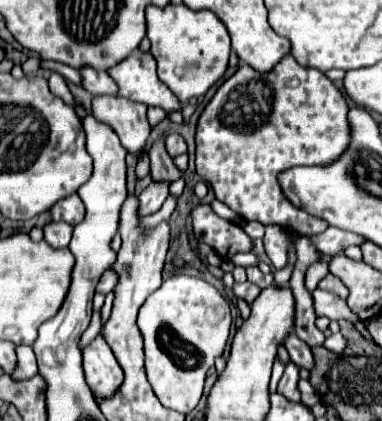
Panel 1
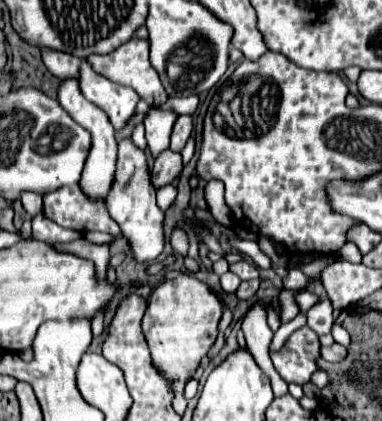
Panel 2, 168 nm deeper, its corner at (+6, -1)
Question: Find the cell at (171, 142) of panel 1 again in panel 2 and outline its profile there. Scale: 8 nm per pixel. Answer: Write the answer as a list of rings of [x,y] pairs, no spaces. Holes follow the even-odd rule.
[[[179,115],[173,125],[173,133],[171,133],[171,149],[181,151],[185,147],[185,143],[189,141],[191,131],[193,131],[191,115]]]

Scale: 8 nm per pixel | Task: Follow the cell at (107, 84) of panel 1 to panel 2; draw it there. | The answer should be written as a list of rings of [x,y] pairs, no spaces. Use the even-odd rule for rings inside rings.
[[[47,47],[41,49],[41,59],[43,59],[45,67],[55,77],[61,77],[61,79],[77,77],[77,67],[81,65],[81,59],[79,57],[69,55],[69,53],[63,53],[63,51],[53,51],[53,49],[47,49]]]

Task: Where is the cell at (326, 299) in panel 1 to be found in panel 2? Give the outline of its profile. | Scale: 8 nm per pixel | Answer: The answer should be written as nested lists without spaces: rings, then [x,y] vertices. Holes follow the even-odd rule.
[[[301,291],[301,293],[295,295],[295,301],[297,301],[297,305],[299,305],[301,311],[309,311],[317,303],[317,295],[313,295],[309,291]]]

